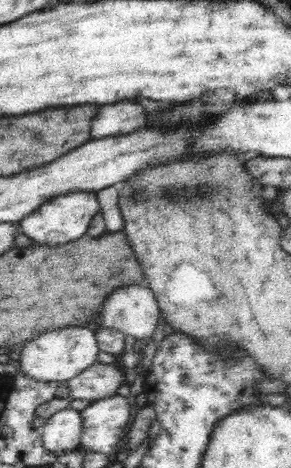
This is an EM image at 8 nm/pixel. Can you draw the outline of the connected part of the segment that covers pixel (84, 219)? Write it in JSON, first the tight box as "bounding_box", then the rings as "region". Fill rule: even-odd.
{"bounding_box":[19,190,100,246],"region":[[[73,190],[72,193],[56,195],[44,202],[34,213],[19,221],[19,229],[28,235],[34,243],[60,246],[79,240],[88,229],[92,218],[100,211],[96,192],[91,190]]]}

